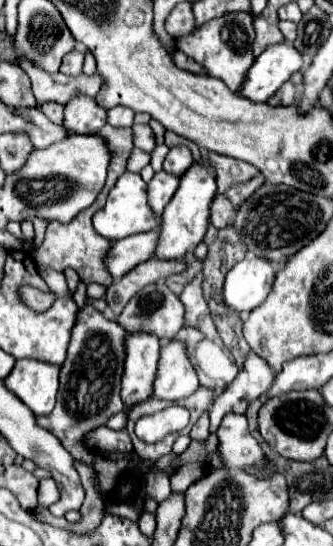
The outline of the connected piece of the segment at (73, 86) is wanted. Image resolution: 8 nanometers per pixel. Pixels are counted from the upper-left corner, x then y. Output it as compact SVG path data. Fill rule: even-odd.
M28 60L18 62L26 74L32 80L32 92L36 98L36 108L42 108L46 102L58 102L66 104L78 94L96 96L98 88L102 86L102 78L98 74L94 76L64 76L64 74L48 74L36 66L32 66Z

